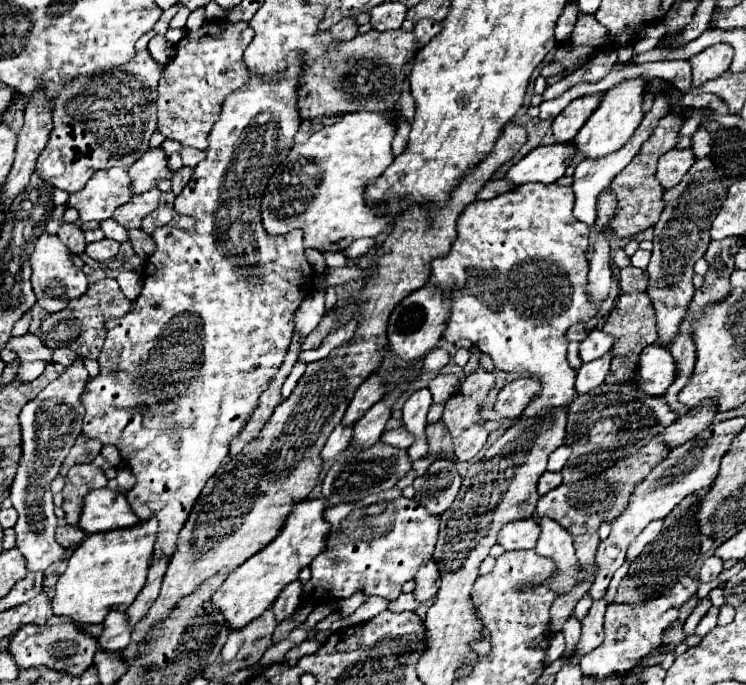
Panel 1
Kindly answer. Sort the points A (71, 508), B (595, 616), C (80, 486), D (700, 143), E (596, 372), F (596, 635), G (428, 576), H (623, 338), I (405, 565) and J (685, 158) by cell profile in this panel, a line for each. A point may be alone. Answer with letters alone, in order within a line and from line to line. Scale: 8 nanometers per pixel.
A C
B F
D
E
G
H
I
J

